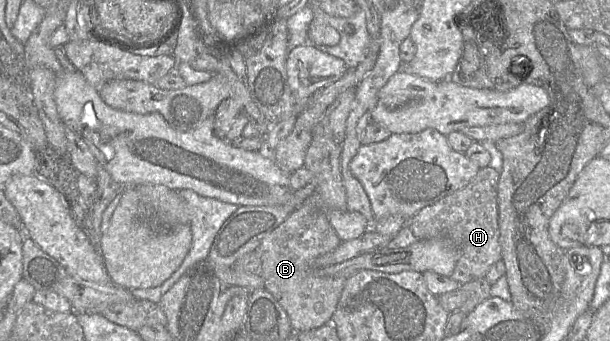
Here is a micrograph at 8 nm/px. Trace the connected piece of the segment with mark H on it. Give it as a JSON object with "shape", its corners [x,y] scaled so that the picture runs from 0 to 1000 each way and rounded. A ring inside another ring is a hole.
{"shape":[[[802,487],[787,496],[766,545],[692,610],[664,657],[685,704],[733,698],[746,716],[754,757],[738,815],[756,836],[797,812],[805,780],[823,762],[815,604],[818,513]]]}

